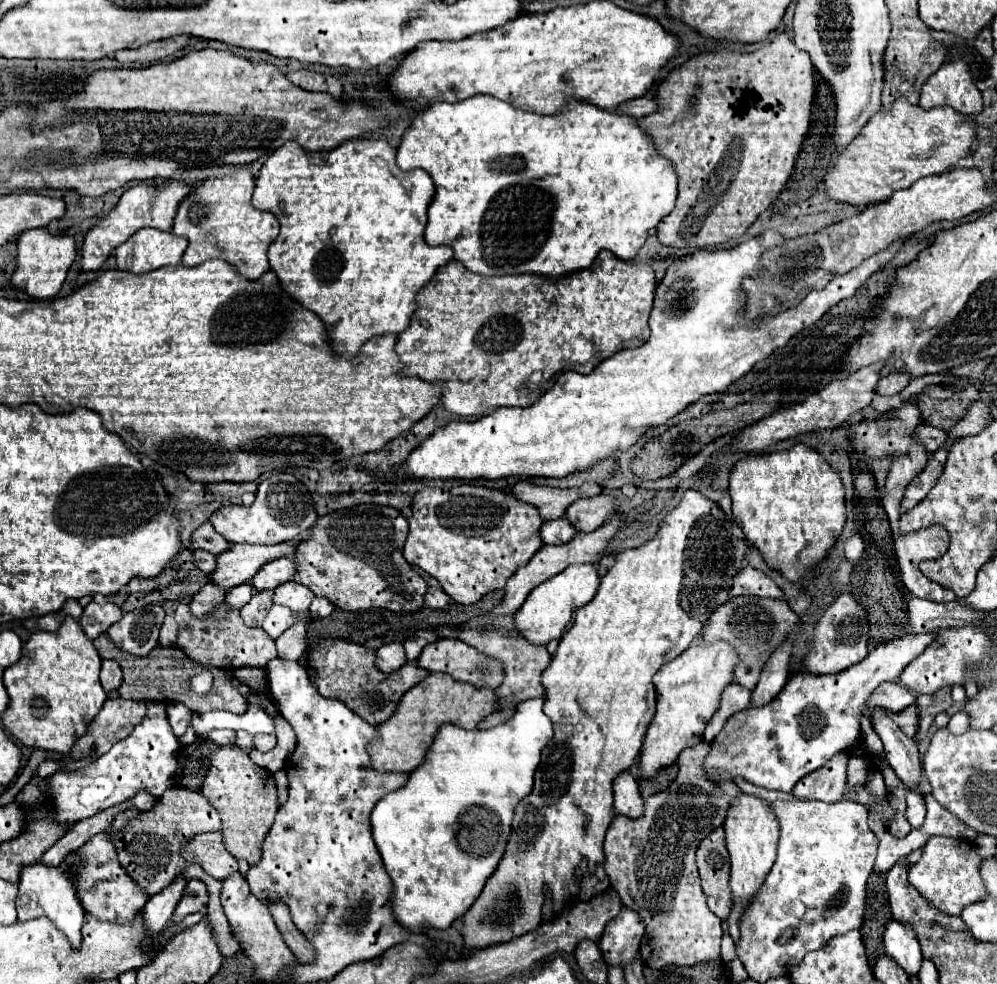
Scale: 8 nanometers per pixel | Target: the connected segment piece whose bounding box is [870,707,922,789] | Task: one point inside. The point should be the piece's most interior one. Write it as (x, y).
(902, 754)

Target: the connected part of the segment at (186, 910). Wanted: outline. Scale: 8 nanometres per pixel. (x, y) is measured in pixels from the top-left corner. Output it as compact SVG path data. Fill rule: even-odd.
M190 879L186 885L186 891L182 895L182 901L178 903L174 915L172 915L172 923L180 923L186 915L190 913L198 913L204 911L208 905L208 891L206 885L198 879Z

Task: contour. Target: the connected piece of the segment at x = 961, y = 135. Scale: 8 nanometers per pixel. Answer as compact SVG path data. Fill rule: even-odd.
M898 97L892 109L880 109L834 161L834 167L824 177L826 195L854 207L888 201L894 191L906 189L922 177L942 175L954 169L970 153L976 141L976 127L978 123L974 119L968 123L964 115L950 107L926 111L920 105L910 105L906 97Z

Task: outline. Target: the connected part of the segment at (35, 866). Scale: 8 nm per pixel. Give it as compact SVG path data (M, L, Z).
M32 863L22 867L20 871L20 883L18 883L18 899L16 899L16 909L18 909L18 921L28 921L34 917L48 917L66 937L74 947L80 947L82 933L80 927L84 923L84 909L76 893L76 881L74 875L64 869L64 867L50 867L44 863Z

